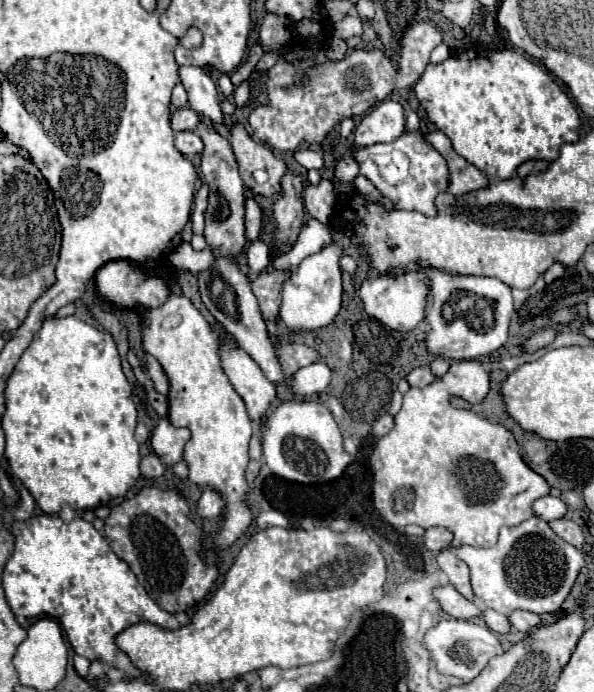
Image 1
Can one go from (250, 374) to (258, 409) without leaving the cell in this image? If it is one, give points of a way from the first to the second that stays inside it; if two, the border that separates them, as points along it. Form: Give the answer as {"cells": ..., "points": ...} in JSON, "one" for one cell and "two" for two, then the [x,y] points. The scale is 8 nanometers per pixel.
{"cells":"one","points":[[261,406]]}

